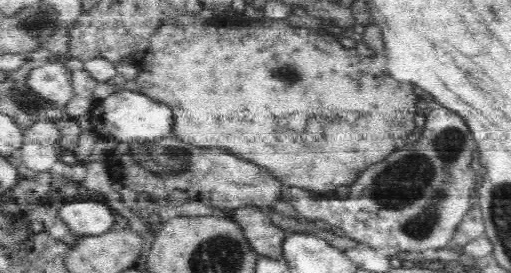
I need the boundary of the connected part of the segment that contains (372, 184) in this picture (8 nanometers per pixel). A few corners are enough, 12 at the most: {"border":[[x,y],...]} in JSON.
{"border":[[455,111],[359,174],[293,208],[371,248],[452,246],[475,140]]}

